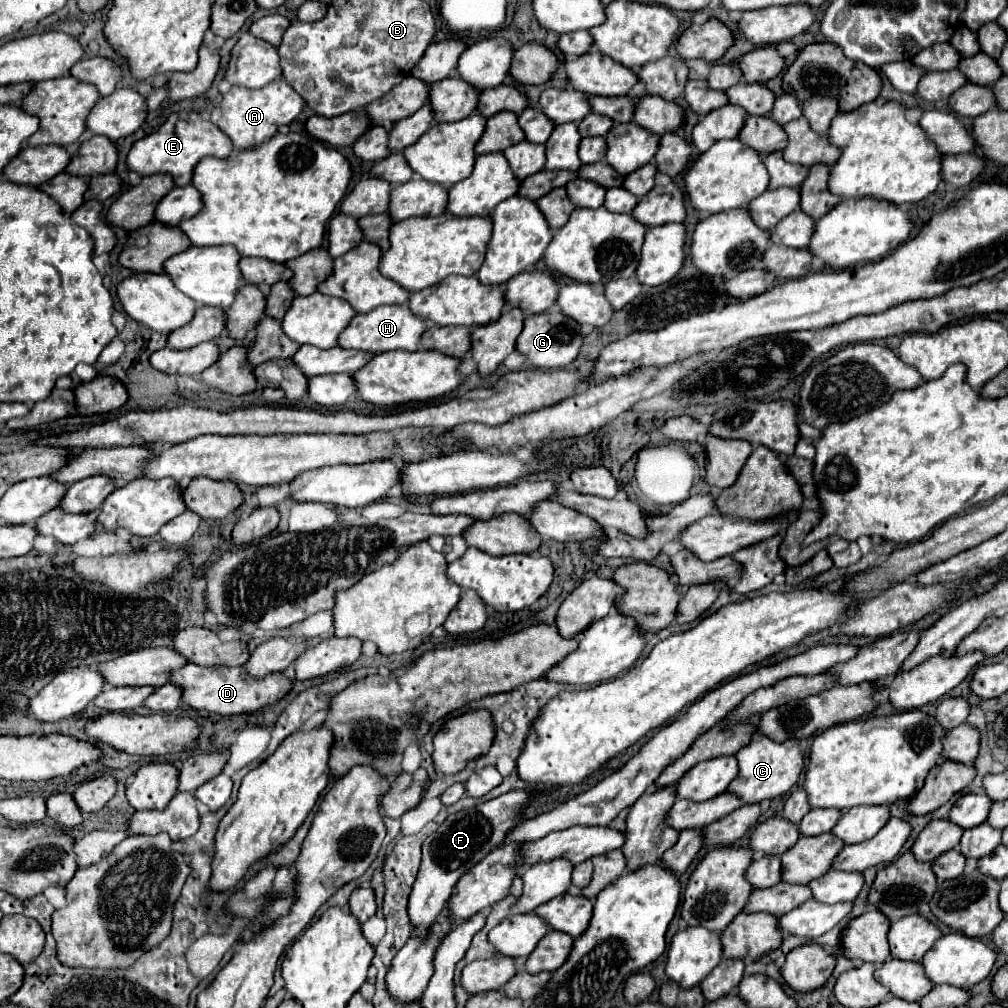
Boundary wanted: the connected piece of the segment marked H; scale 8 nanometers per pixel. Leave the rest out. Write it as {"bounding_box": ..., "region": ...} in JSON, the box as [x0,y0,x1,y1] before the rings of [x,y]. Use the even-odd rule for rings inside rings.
{"bounding_box":[340,306,426,352],"region":[[[380,306],[368,314],[356,314],[356,318],[350,322],[348,330],[340,334],[340,346],[342,348],[354,348],[354,350],[366,350],[366,352],[386,352],[386,350],[418,350],[420,348],[420,336],[426,330],[426,320],[416,316],[410,306]]]}

